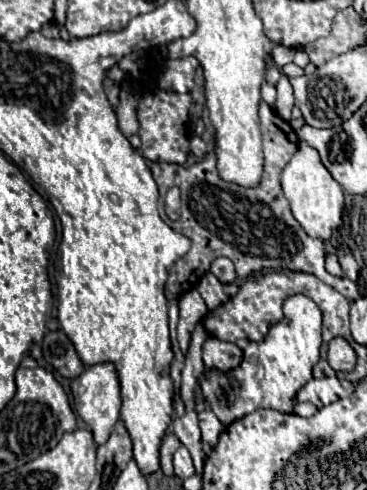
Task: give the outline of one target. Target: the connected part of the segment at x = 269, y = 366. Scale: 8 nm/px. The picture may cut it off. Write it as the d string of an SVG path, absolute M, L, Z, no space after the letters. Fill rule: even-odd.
M302 294L288 296L282 310L284 318L270 326L264 342L256 344L256 352L246 352L248 356L244 356L240 368L226 374L208 372L206 380L202 382L206 404L224 426L258 408L292 412L296 392L312 378L312 368L320 358L322 346L322 312L314 300ZM252 358L256 358L256 362L250 362Z

